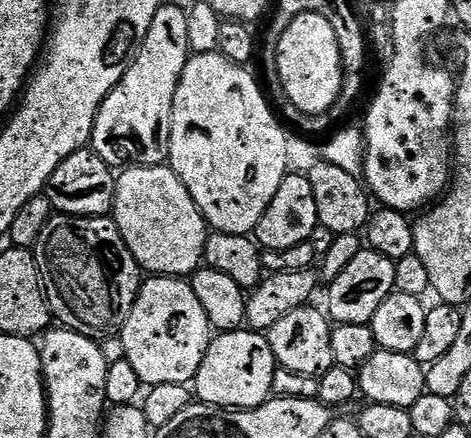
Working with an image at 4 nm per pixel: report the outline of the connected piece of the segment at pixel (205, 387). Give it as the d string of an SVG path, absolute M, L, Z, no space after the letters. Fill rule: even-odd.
M243 327L232 333L219 332L211 340L210 350L207 351L204 363L192 385L196 390L197 400L206 404L203 406L233 410L258 409L271 400L274 377L279 368L269 336Z

